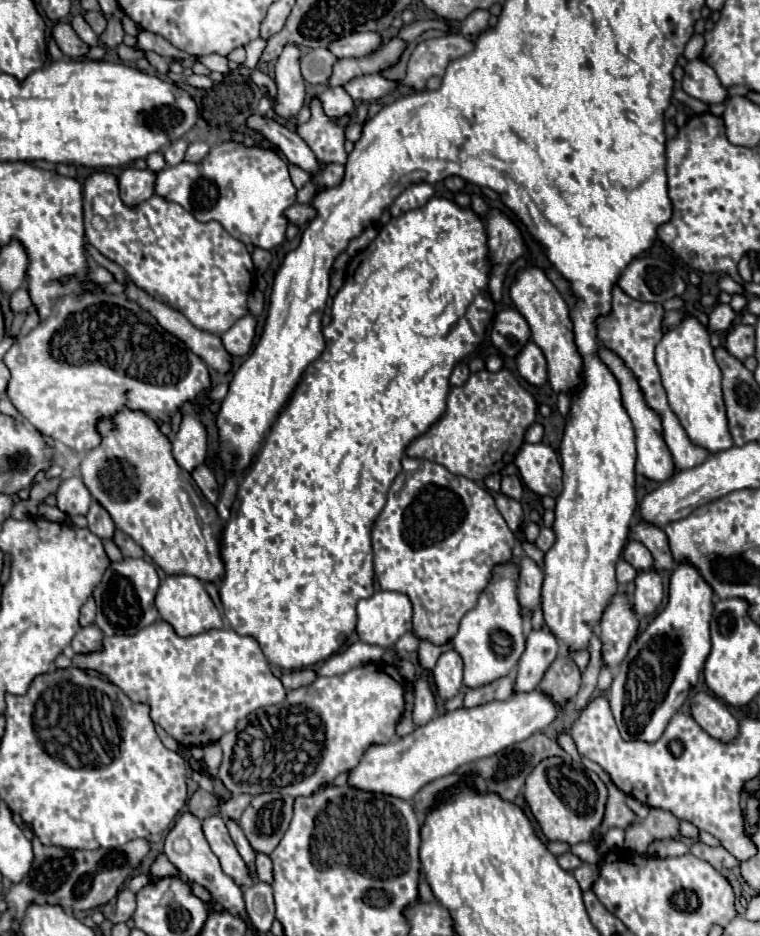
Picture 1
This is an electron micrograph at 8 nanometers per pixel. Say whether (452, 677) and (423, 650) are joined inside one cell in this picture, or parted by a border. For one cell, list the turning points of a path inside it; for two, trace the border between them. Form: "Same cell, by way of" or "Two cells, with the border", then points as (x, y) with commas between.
Two cells, with the border (431, 672), (431, 670), (436, 666), (436, 663), (438, 662), (440, 655), (444, 651), (453, 650)

